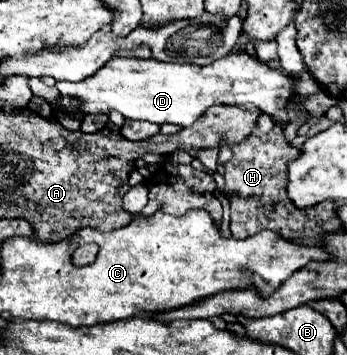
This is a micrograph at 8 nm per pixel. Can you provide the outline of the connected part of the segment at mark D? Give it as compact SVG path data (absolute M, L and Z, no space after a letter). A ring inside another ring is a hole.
M229 54L209 66L113 56L101 70L81 82L57 82L57 90L65 96L79 98L79 110L83 114L109 114L109 110L117 110L127 120L191 126L209 106L255 104L261 112L269 114L273 120L278 119L286 127L285 102L293 94L293 84L291 76L269 68L251 54Z

